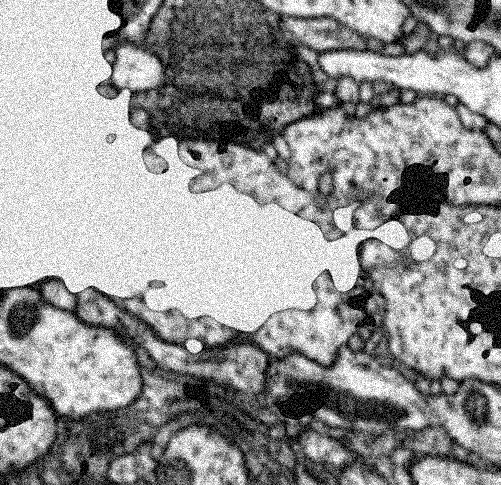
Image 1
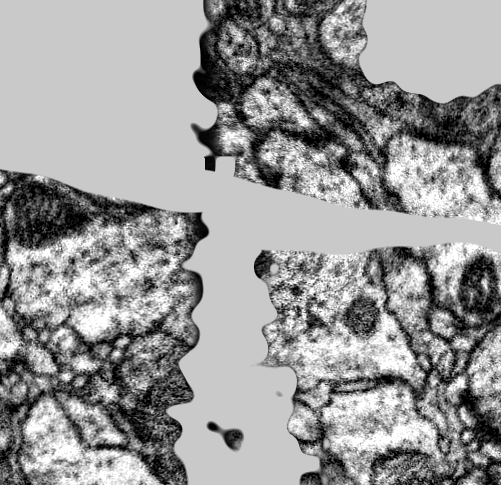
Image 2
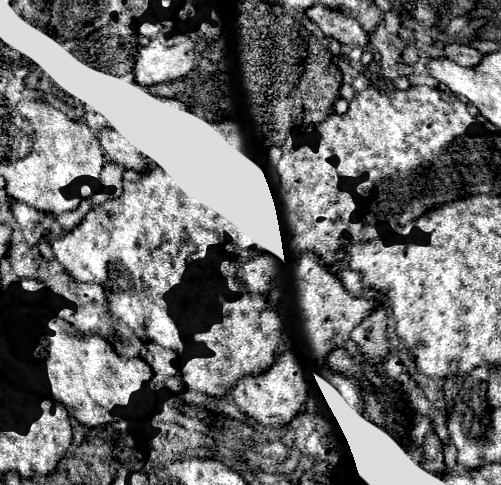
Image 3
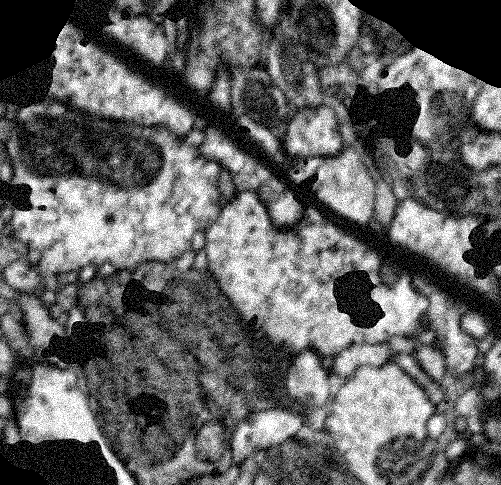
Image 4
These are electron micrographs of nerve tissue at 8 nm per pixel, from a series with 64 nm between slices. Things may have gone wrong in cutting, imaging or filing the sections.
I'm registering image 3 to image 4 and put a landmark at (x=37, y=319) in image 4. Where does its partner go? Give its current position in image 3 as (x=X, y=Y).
(x=363, y=32)

